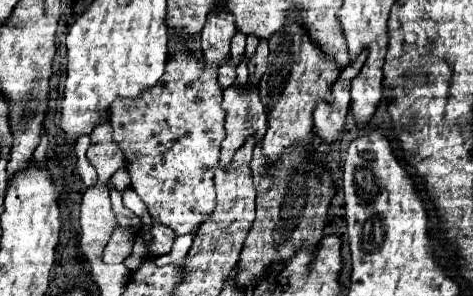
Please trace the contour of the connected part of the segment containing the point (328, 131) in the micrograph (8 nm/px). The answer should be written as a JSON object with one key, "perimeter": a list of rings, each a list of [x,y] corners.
{"perimeter":[[[367,49],[361,52],[361,57],[347,67],[345,73],[339,75],[339,79],[333,83],[333,105],[317,105],[317,109],[313,111],[313,127],[315,127],[315,135],[331,145],[335,141],[341,139],[341,133],[343,133],[343,127],[345,127],[345,117],[347,117],[347,111],[349,111],[349,91],[351,91],[351,79],[357,77],[357,71],[361,71],[363,63],[365,63],[368,57]]]}

